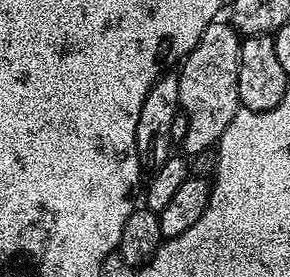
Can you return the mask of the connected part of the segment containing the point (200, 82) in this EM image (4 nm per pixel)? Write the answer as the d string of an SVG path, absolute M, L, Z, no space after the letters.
M213 21L178 67L179 105L185 118L187 114L187 131L181 139L184 155L194 156L212 149L241 109L237 92L240 41L241 35L230 21Z

